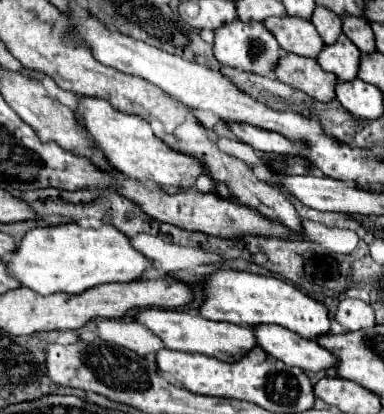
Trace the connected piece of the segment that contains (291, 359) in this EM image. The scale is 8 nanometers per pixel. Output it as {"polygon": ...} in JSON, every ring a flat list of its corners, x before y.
{"polygon":[[252,326,252,330,256,344,288,366,318,372,336,364,336,358,326,348,318,346,316,340,298,338,292,330,282,326]]}

